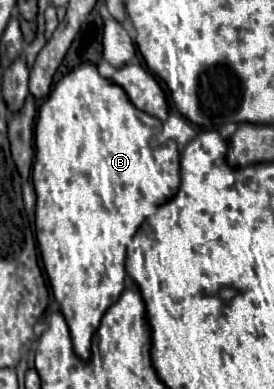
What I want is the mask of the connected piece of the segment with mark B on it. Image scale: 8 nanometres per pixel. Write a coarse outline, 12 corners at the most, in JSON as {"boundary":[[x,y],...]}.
{"boundary":[[89,62],[39,108],[35,232],[75,354],[179,190],[173,140]]}

